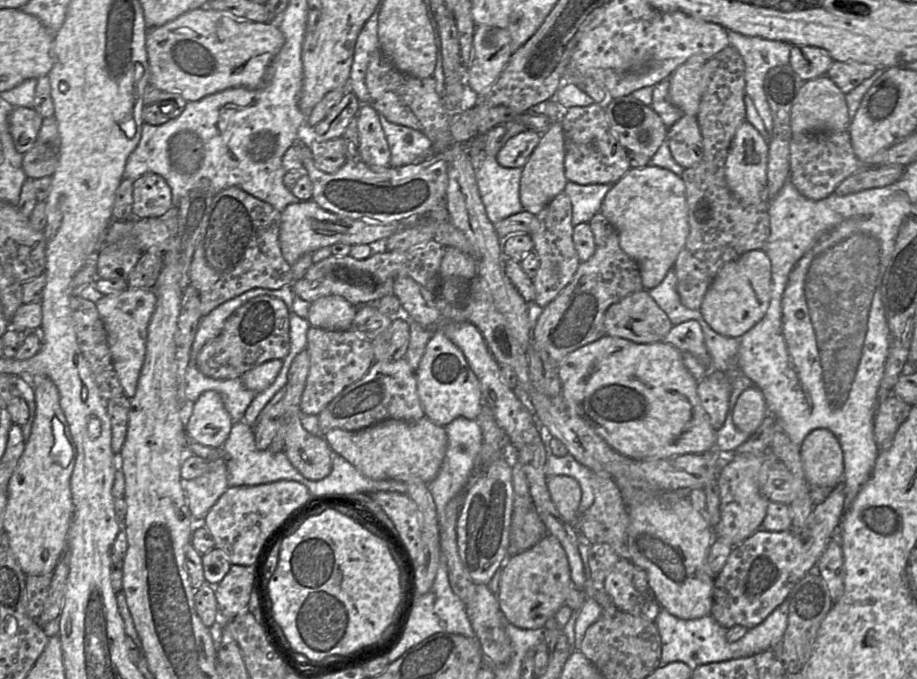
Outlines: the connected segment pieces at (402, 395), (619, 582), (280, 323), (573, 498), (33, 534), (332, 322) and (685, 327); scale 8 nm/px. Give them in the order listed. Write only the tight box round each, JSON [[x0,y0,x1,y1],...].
[[318,358,425,435],[604,559,661,622],[196,295,290,379],[546,476,581,524],[4,375,76,576],[307,295,357,331],[661,320,711,367]]

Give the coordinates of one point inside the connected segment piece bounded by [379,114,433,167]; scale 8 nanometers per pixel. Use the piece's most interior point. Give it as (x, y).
(407, 146)

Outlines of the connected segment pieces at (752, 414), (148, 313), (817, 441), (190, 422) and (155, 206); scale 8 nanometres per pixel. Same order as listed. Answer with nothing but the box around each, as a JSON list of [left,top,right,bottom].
[[732,385,769,435],[96,287,157,399],[799,429,844,489],[186,390,232,448],[133,173,171,218]]

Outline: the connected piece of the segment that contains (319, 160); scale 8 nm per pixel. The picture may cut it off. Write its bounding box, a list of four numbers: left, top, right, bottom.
[310,137,347,173]

